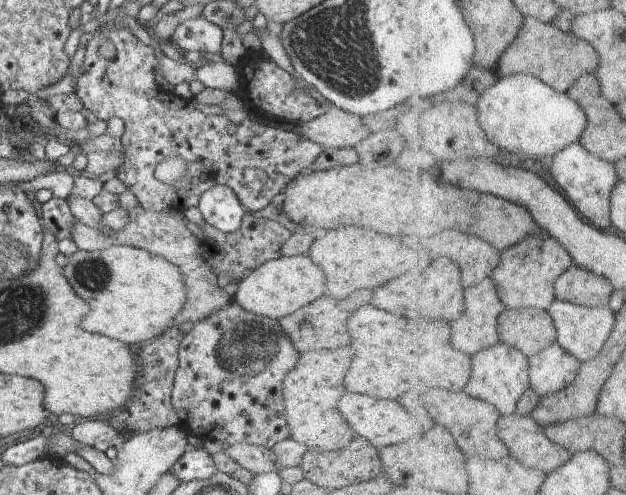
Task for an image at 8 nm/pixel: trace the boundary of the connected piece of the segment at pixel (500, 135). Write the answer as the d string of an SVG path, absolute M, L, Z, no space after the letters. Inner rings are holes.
M535 74L504 76L496 86L485 91L479 107L481 108L481 121L489 137L497 145L502 145L506 151L509 149L509 153L513 153L514 156L527 155L527 153L557 155L574 143L581 142L590 124L586 107L577 103L577 99L573 99L569 93L557 91L555 87L551 87L550 83L543 81Z

